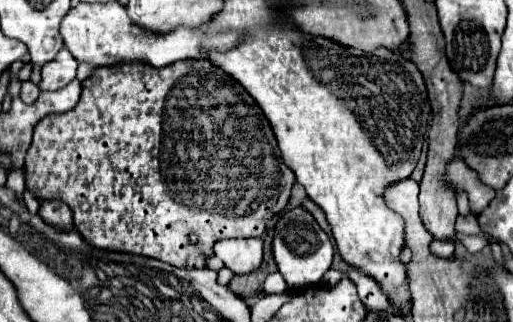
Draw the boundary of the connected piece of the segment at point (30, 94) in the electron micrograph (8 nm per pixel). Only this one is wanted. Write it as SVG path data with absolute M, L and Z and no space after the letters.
M22 82L22 88L20 88L20 98L22 98L22 102L32 102L32 100L36 100L38 98L38 94L40 94L40 88L34 84L34 82Z

